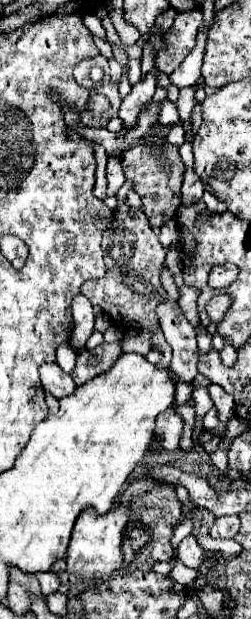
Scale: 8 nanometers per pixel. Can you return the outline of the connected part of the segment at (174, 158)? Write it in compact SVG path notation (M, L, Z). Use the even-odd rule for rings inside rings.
M168 140L140 142L138 146L126 150L120 156L120 162L122 162L122 168L124 168L126 180L130 180L134 184L132 186L134 192L142 198L142 210L150 218L150 226L160 228L162 224L172 220L176 208L182 202L180 188L182 188L184 170L186 170L180 154L178 154L178 146L170 144Z

